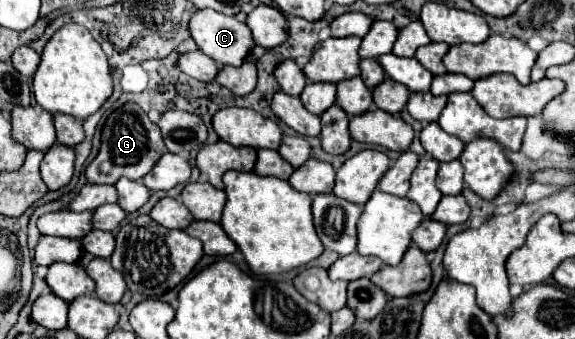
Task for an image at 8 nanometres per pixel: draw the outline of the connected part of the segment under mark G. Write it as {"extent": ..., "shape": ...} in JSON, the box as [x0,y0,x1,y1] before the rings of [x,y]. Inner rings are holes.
{"extent":[85,102,165,184],"shape":[[[127,102],[107,116],[101,130],[99,154],[85,168],[85,176],[93,184],[115,184],[121,176],[129,180],[141,180],[163,154],[165,154],[165,144],[159,126],[147,118],[147,112],[139,104]]]}

